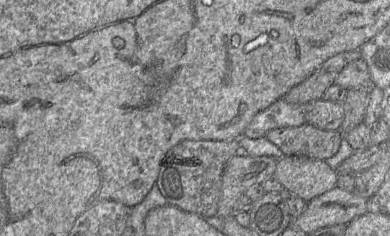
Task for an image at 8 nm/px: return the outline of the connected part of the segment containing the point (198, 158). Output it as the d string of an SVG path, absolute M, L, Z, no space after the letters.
M240 138L228 141L183 140L170 149L161 164L156 180L156 186L167 203L204 218L216 215L223 172L227 162L240 146L239 141Z

